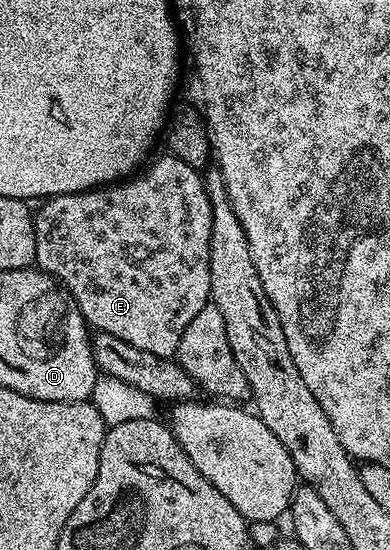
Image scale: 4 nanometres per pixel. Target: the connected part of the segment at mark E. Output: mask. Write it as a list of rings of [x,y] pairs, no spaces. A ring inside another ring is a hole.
[[[162,152],[155,160],[154,166],[147,165],[141,172],[115,182],[109,186],[99,186],[96,190],[85,190],[75,194],[65,194],[45,199],[42,207],[37,207],[34,216],[36,228],[36,266],[52,277],[67,290],[76,300],[80,312],[86,318],[86,325],[95,331],[111,334],[136,348],[144,348],[144,352],[152,352],[152,356],[174,358],[178,353],[180,336],[184,336],[184,328],[192,324],[196,312],[211,301],[210,297],[210,241],[212,240],[212,204],[208,200],[206,183],[203,175],[194,170],[175,154]]]

